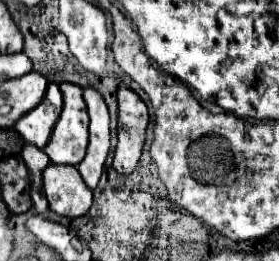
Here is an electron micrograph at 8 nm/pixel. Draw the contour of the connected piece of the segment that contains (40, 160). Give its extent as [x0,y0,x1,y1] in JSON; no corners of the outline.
[22,145,50,213]

